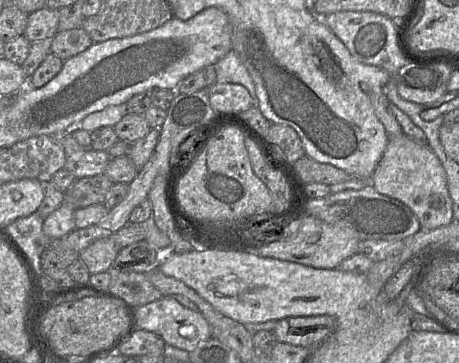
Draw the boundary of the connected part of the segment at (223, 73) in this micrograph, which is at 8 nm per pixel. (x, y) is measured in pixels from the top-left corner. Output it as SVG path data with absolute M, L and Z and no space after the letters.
M233 49L230 50L214 66L217 73L216 82L243 85L253 100L253 106L258 106L258 98L253 79L238 52Z

